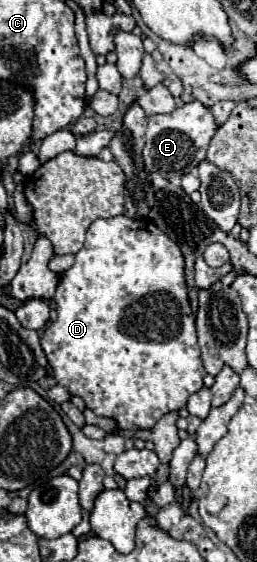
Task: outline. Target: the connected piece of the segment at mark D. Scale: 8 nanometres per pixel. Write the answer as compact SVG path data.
M127 216L95 220L87 230L85 246L75 254L75 264L61 276L53 300L57 304L57 308L55 308L57 320L45 328L45 332L41 336L41 346L53 368L53 376L55 376L57 384L65 386L73 396L81 396L85 400L87 408L93 410L97 416L115 420L119 430L151 430L161 416L181 408L191 394L195 394L199 388L203 388L203 376L207 372L201 364L201 352L199 352L197 334L195 334L195 318L191 314L191 306L187 300L187 284L185 284L185 276L183 276L183 254L173 240L169 240L163 232L159 232L159 228L155 228L155 224L151 224L151 220L131 220Z

